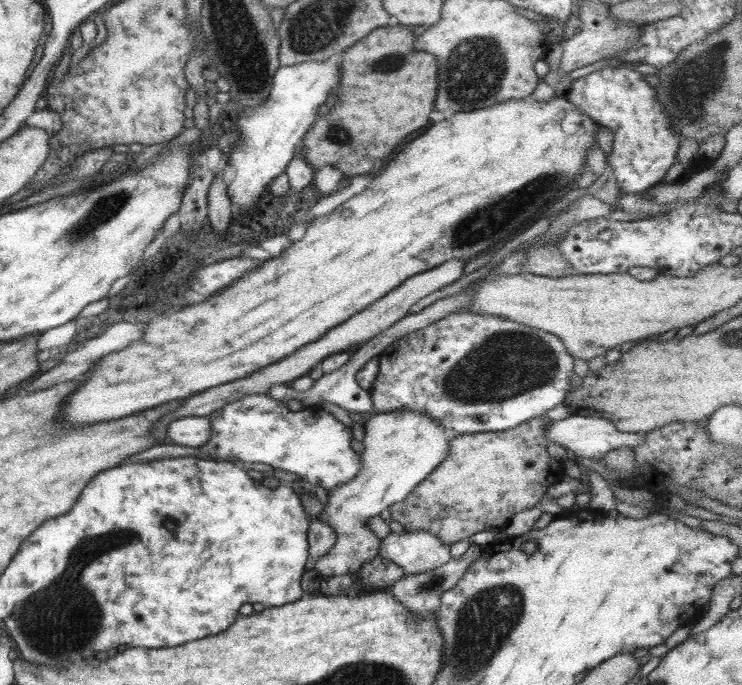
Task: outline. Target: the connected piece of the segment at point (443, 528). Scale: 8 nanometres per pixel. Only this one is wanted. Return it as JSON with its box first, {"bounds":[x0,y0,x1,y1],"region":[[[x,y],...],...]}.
{"bounds":[388,417,565,547],"region":[[[539,417],[533,418],[531,420],[527,420],[517,425],[515,428],[511,428],[506,431],[499,432],[478,432],[473,434],[456,434],[449,441],[449,454],[447,454],[447,458],[435,468],[435,470],[431,470],[429,474],[421,481],[411,492],[409,492],[408,496],[405,496],[401,502],[397,502],[395,504],[391,504],[388,506],[388,511],[390,512],[390,518],[395,520],[395,522],[399,522],[405,531],[411,532],[411,530],[425,530],[428,534],[435,535],[435,538],[439,539],[443,545],[449,547],[460,540],[467,539],[471,535],[479,532],[480,530],[495,530],[498,531],[503,529],[505,524],[508,522],[508,518],[511,518],[513,514],[517,514],[517,512],[533,508],[537,506],[540,498],[544,495],[545,490],[551,486],[551,484],[555,484],[555,482],[559,482],[565,476],[564,468],[561,462],[553,461],[549,458],[549,454],[546,451],[547,440],[545,438],[545,428],[548,424],[545,424],[543,420]]]}

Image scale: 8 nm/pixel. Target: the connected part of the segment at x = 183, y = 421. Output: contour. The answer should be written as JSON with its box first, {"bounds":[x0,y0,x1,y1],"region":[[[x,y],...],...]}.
{"bounds":[166,416,211,448],"region":[[[191,416],[191,418],[179,418],[171,422],[167,426],[166,433],[173,444],[198,448],[207,442],[211,434],[211,426],[206,416]]]}

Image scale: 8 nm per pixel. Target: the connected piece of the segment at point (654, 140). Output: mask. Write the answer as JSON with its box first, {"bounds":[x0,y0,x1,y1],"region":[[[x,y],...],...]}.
{"bounds":[565,68,679,194],"region":[[[607,68],[593,72],[585,77],[572,80],[571,86],[566,92],[565,99],[581,110],[592,122],[598,126],[607,128],[613,134],[612,149],[607,157],[607,162],[613,170],[619,192],[625,194],[637,194],[643,189],[649,189],[659,182],[669,170],[669,166],[675,163],[679,139],[670,130],[670,119],[663,107],[659,107],[659,102],[655,99],[655,90],[648,86],[642,74],[629,70],[629,68]]]}

